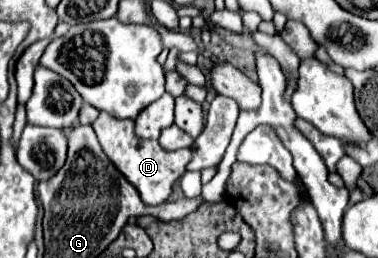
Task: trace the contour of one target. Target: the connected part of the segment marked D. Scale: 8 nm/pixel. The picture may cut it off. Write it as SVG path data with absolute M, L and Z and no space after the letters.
M105 111L99 113L99 117L93 123L93 129L103 147L103 153L111 159L111 163L115 163L115 167L125 175L125 179L139 191L139 197L145 205L159 205L167 201L173 183L183 175L191 159L191 149L165 151L157 141L141 141L133 133L131 119L121 121L121 119L115 119L113 115L107 115Z

